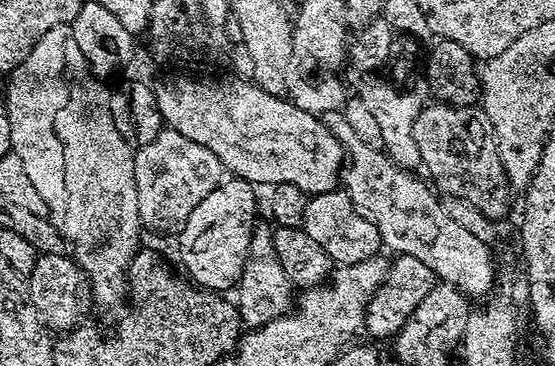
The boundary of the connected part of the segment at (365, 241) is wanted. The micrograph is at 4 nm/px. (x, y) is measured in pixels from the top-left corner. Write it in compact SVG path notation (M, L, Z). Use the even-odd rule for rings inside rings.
M343 188L308 197L305 220L301 228L306 234L313 236L313 240L317 240L321 248L325 248L332 263L339 266L352 266L364 262L376 257L381 250L377 228L369 220L365 220L361 212L357 212L357 208L351 202L350 193L346 189L343 191Z

